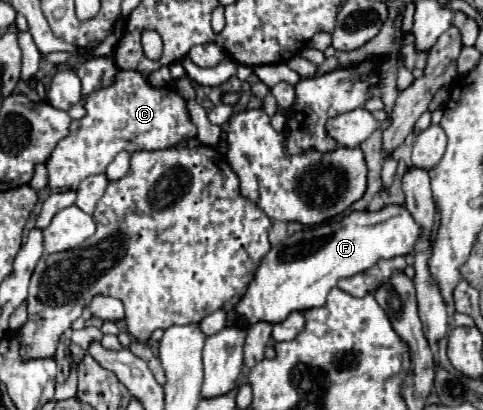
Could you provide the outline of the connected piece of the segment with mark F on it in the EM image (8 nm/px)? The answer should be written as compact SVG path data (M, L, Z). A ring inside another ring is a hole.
M388 205L380 211L352 211L336 223L302 229L272 247L262 259L252 281L248 283L246 293L228 311L226 327L250 327L260 321L276 325L294 311L322 307L326 303L326 295L338 285L340 279L368 271L380 259L408 255L414 249L418 235L420 227L414 223L406 207L398 205Z

